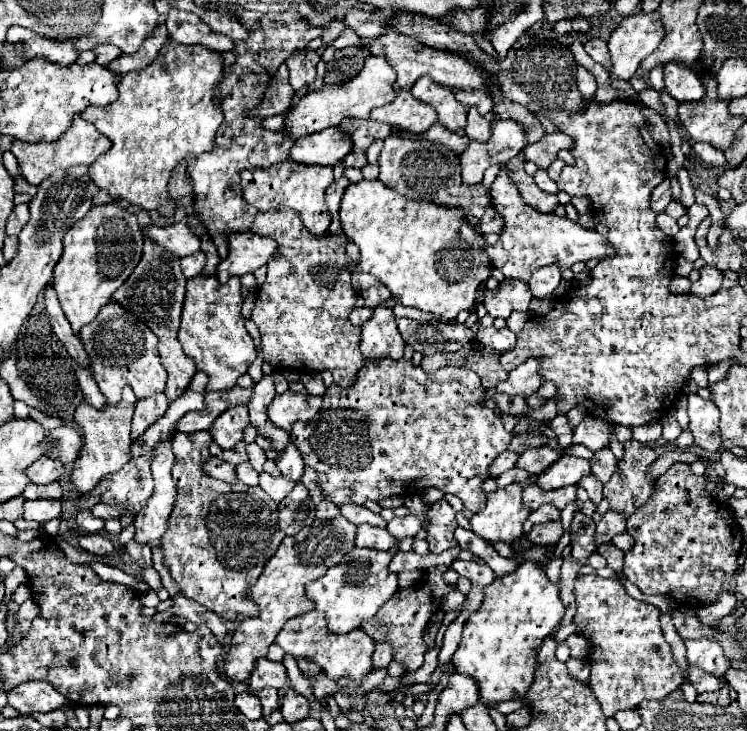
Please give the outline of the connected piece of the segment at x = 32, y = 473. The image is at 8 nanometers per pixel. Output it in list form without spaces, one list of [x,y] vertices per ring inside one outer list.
[[[40,456],[32,466],[28,466],[26,476],[34,484],[50,484],[54,480],[60,480],[64,472],[64,464],[58,460],[52,460],[48,456]]]

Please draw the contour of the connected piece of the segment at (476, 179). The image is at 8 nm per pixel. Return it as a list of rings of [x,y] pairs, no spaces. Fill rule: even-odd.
[[[496,120],[492,122],[492,138],[486,144],[470,142],[470,146],[458,156],[462,164],[462,182],[466,186],[480,184],[488,166],[506,164],[526,146],[524,130],[518,122]]]

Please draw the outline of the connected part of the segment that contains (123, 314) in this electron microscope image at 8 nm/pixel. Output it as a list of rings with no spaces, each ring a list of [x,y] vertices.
[[[108,302],[94,322],[86,324],[80,330],[80,340],[92,358],[94,378],[106,396],[108,404],[118,404],[122,388],[128,384],[136,398],[148,398],[152,394],[164,392],[166,388],[166,370],[160,364],[160,356],[156,350],[158,338],[156,334],[136,316],[132,316],[130,310],[124,310],[118,302]]]

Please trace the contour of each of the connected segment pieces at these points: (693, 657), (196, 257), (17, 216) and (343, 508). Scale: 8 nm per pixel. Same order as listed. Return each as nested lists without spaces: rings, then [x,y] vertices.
[[[700,638],[700,640],[684,640],[686,644],[686,658],[690,666],[698,666],[700,670],[706,672],[714,672],[721,669],[721,677],[731,667],[731,661],[724,656],[722,646],[718,644],[718,640],[710,640],[710,638]]]
[[[196,252],[196,254],[192,254],[192,256],[180,258],[180,268],[182,268],[182,272],[184,272],[186,278],[198,276],[198,274],[202,272],[204,264],[206,264],[206,258],[204,258],[202,252]]]
[[[18,204],[14,206],[12,214],[8,216],[8,224],[6,224],[6,234],[8,236],[18,236],[20,230],[26,226],[30,218],[30,212],[28,212],[28,204]]]
[[[340,504],[338,510],[340,510],[340,514],[342,514],[346,520],[350,520],[350,522],[356,524],[356,526],[362,524],[362,522],[368,522],[368,524],[372,524],[372,526],[380,526],[380,528],[386,526],[386,520],[382,520],[380,514],[374,514],[374,512],[370,512],[368,508],[364,508],[364,506]]]

